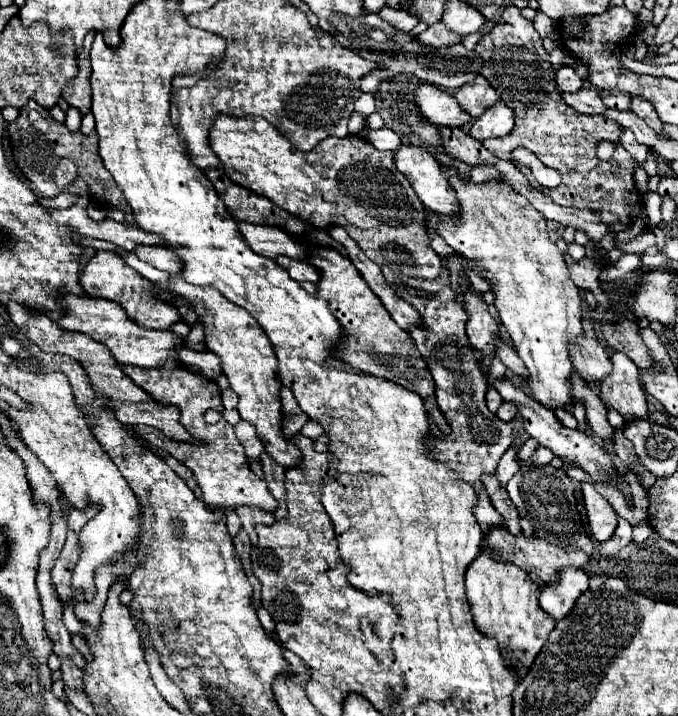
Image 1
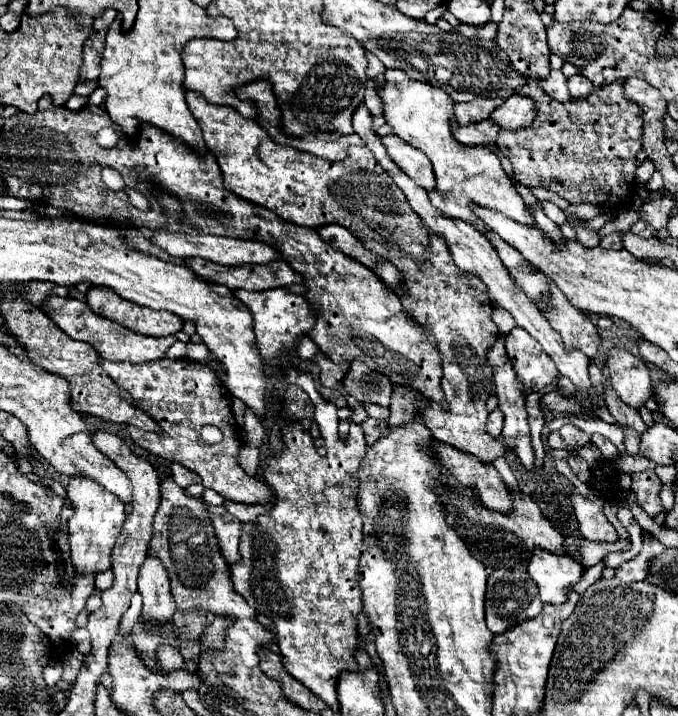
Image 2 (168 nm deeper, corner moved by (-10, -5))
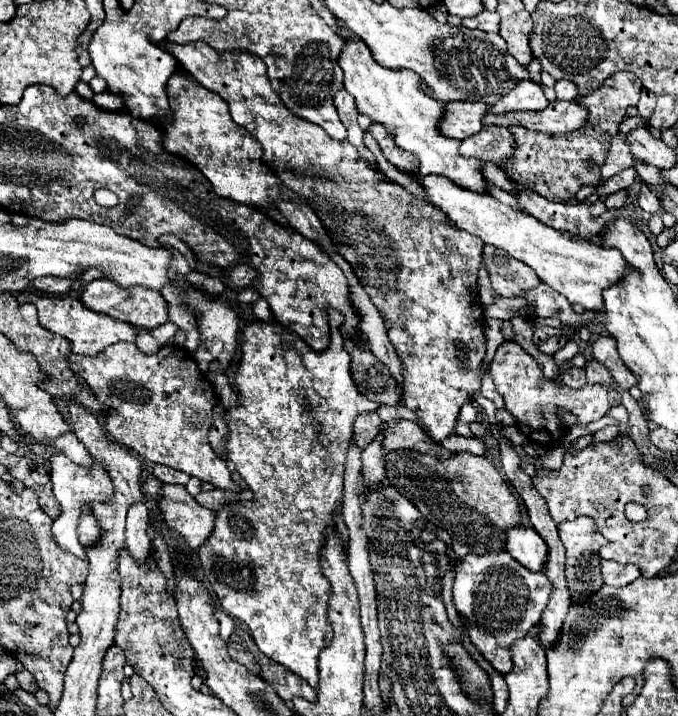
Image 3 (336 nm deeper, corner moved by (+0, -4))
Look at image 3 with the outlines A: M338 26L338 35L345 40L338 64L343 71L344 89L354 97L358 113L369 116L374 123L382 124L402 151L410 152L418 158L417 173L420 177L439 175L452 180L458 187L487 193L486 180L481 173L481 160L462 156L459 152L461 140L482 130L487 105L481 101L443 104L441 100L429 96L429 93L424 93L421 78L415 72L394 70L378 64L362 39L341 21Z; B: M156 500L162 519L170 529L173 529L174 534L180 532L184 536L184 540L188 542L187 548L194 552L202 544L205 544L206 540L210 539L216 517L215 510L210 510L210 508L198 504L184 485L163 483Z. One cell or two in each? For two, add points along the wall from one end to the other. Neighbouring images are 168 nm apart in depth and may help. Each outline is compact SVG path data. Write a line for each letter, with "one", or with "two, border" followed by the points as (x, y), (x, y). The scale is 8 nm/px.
A: two, border (445, 105), (436, 127), (447, 137), (455, 138), (459, 142)
B: one

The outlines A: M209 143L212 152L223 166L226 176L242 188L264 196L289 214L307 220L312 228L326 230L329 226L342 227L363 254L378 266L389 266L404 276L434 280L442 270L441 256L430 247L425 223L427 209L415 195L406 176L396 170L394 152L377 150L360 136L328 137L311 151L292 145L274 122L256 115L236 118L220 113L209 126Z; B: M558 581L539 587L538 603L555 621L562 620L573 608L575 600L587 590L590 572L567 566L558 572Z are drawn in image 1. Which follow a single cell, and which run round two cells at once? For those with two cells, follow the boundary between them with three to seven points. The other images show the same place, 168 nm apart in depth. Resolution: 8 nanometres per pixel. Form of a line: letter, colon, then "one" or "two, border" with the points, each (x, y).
A: one
B: one

